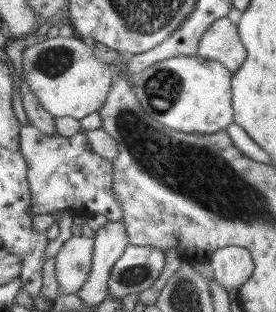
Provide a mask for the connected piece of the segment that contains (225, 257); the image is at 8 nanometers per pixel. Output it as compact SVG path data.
M232 245L214 250L209 263L214 269L215 279L227 290L242 286L251 277L255 268L248 250Z

